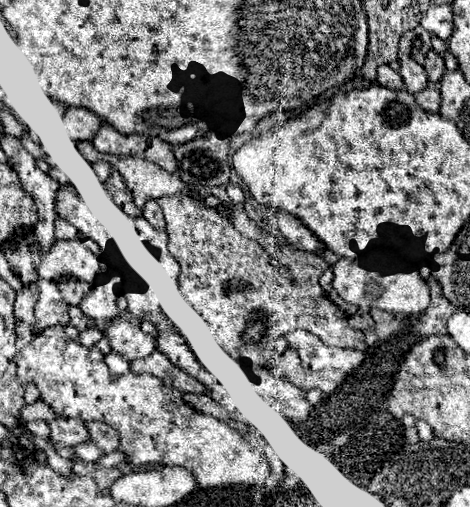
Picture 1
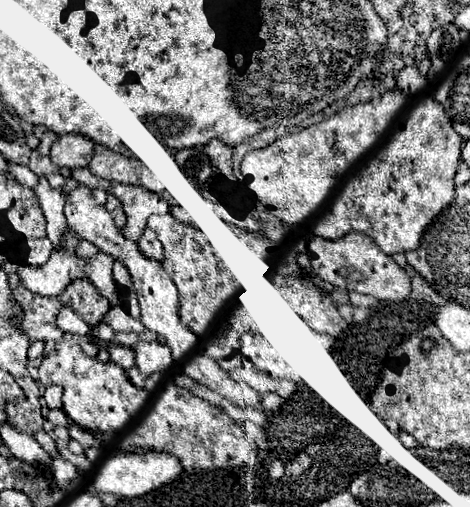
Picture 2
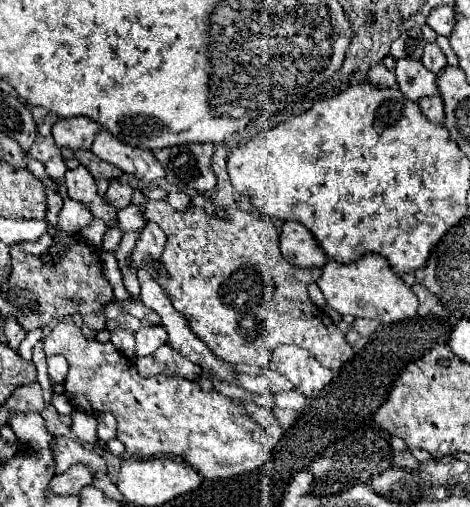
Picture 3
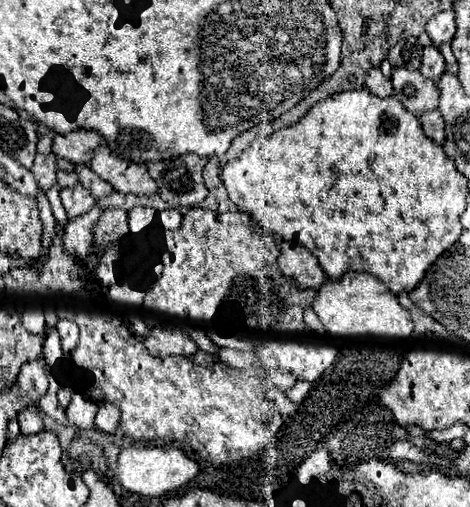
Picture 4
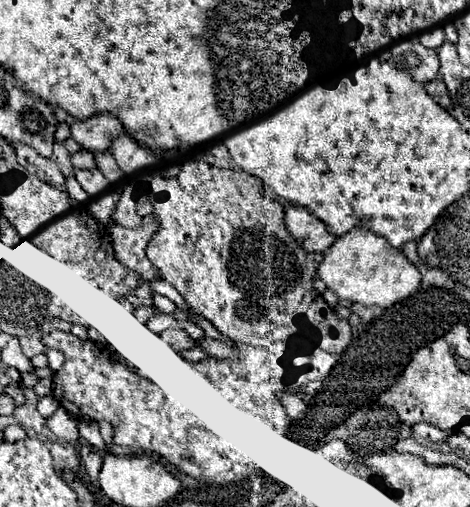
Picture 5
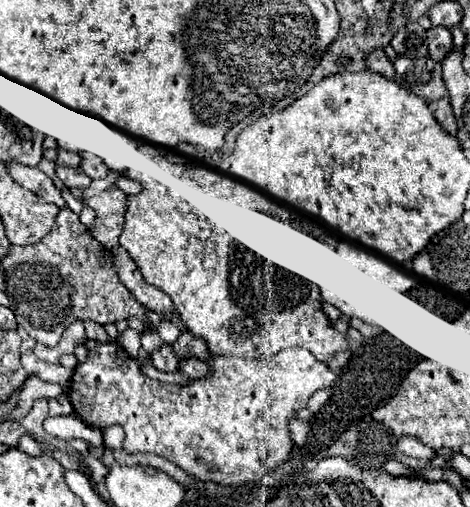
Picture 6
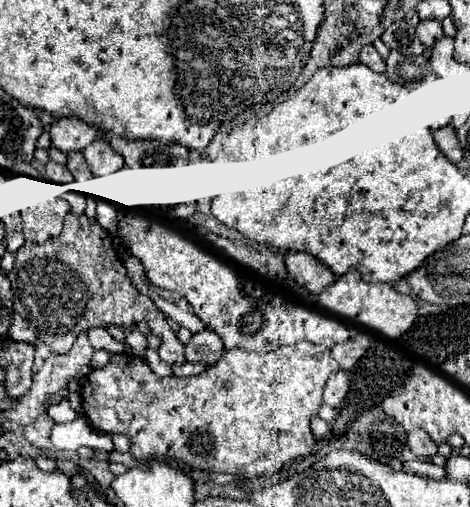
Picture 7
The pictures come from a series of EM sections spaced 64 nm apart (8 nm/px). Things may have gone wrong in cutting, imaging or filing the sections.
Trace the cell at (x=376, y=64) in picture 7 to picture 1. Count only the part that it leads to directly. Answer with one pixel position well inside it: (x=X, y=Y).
(x=389, y=78)

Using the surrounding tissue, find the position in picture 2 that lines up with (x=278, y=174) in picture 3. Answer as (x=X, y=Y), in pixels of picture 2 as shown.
(x=296, y=182)

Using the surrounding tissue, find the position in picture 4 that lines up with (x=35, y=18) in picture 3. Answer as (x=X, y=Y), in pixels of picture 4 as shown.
(x=33, y=26)

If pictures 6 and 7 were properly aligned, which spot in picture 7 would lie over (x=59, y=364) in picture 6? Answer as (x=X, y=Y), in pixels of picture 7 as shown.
(x=67, y=373)

